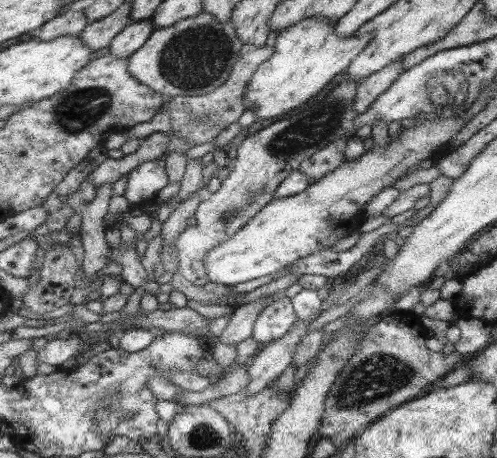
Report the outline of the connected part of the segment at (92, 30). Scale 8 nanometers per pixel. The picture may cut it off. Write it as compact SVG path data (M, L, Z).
M126 2L121 9L117 9L109 17L89 23L89 25L79 34L82 42L90 46L90 50L100 50L112 44L114 37L126 25L133 24L132 20L133 2Z

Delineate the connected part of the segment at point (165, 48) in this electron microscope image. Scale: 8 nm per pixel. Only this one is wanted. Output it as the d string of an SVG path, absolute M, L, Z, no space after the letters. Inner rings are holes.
M201 13L172 26L156 28L151 37L148 37L148 40L129 56L129 72L138 79L138 82L145 83L164 96L204 96L226 83L234 64L240 58L243 45L234 23L231 21L218 23L216 16Z

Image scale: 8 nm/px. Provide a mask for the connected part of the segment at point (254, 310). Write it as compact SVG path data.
M274 295L264 296L264 298L258 298L250 304L235 308L235 311L231 313L228 325L222 330L222 334L218 338L218 343L236 346L251 338L258 315L268 306L268 299L272 299L272 297Z

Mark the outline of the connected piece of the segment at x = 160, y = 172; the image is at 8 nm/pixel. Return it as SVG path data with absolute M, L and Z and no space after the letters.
M162 158L152 159L130 171L128 188L126 188L123 196L127 198L131 207L142 204L144 194L146 194L146 204L152 205L156 192L162 190L164 186L168 186L164 160Z

